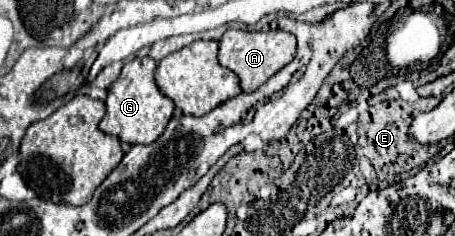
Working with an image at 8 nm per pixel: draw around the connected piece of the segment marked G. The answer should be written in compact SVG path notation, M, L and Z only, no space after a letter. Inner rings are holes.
M151 57L133 59L123 65L119 79L107 89L107 99L105 99L107 113L99 123L99 129L103 133L113 135L121 143L129 143L129 145L137 145L137 143L149 145L161 137L161 133L165 131L171 119L175 105L169 97L159 93L153 79L155 69L157 69L157 63Z

